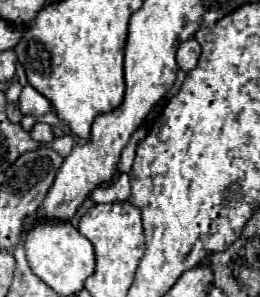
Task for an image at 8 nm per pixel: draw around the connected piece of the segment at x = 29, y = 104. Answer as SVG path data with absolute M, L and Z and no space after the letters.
M25 86L21 90L19 106L21 106L23 114L31 114L31 116L43 116L43 114L47 114L51 110L49 100L43 94L39 94L33 86Z

